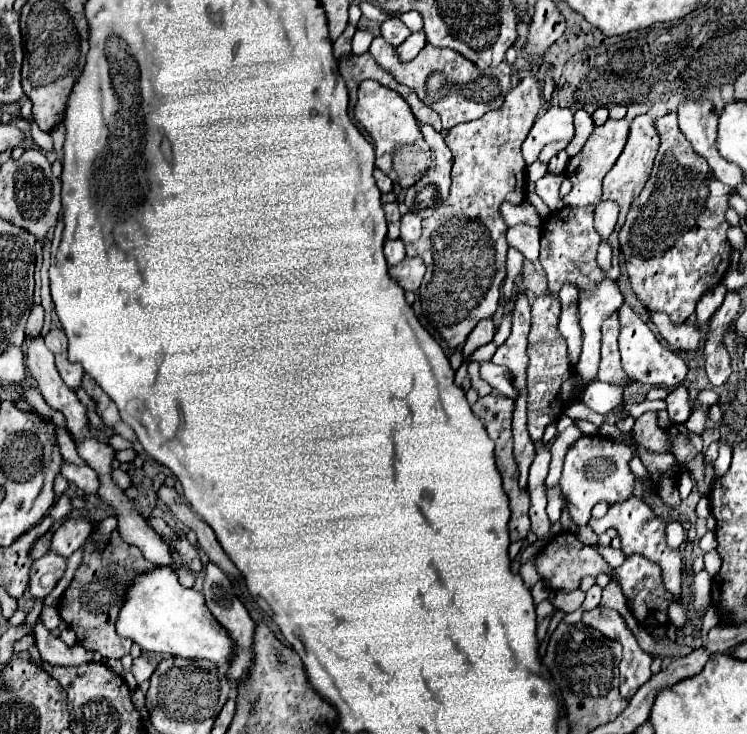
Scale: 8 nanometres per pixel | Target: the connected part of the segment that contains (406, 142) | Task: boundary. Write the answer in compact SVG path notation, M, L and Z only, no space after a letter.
M363 81L359 85L359 101L355 105L355 119L367 129L373 137L375 153L377 153L377 167L387 165L387 173L397 175L397 183L403 189L409 189L419 181L419 177L427 171L431 163L431 151L423 133L419 133L419 123L411 111L411 107L399 97L399 93L379 85L375 81Z

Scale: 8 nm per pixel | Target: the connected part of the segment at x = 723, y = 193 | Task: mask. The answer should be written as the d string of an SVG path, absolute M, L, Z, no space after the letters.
M675 113L655 119L655 129L659 133L659 149L657 149L655 165L645 189L631 205L627 221L619 231L619 243L623 255L631 255L627 259L627 273L629 273L631 287L637 299L643 303L643 307L649 313L667 313L673 323L685 323L687 317L695 313L695 307L701 301L701 297L719 285L721 261L723 261L721 281L727 269L731 267L729 261L731 245L727 241L729 223L725 219L725 213L729 209L731 189L715 179L707 161L695 155L689 141L679 129Z

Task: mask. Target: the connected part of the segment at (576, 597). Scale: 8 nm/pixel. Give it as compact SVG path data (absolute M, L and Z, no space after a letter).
M581 589L571 591L571 593L557 593L555 591L553 597L551 597L551 603L555 605L555 609L561 609L565 613L571 613L571 611L575 611L575 609L581 607L583 599L585 599L585 593Z

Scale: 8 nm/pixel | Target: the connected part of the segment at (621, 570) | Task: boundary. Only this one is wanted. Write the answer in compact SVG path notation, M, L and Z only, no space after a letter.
M631 555L615 571L617 571L617 577L621 581L623 593L627 597L627 605L629 605L631 613L637 617L637 621L643 627L659 627L659 625L667 623L667 607L669 607L669 603L675 597L665 589L663 581L661 581L661 569L659 569L659 565L647 561L643 557L639 557L639 555Z

